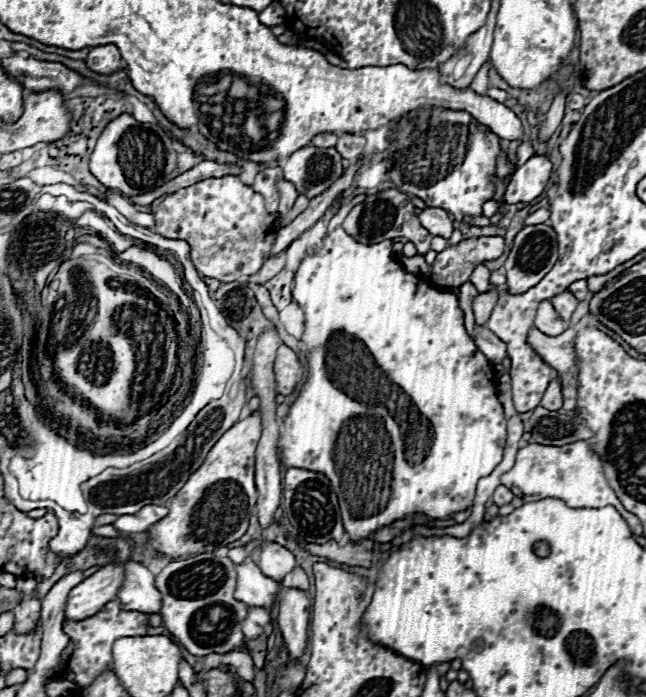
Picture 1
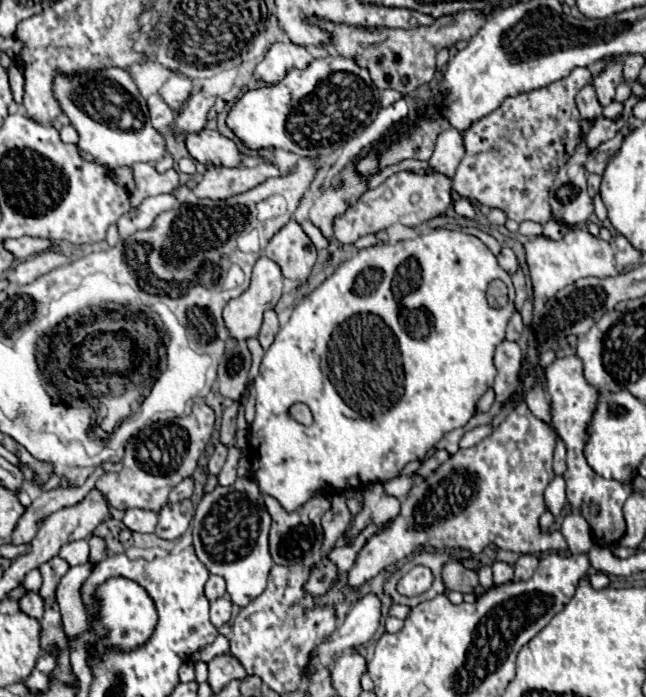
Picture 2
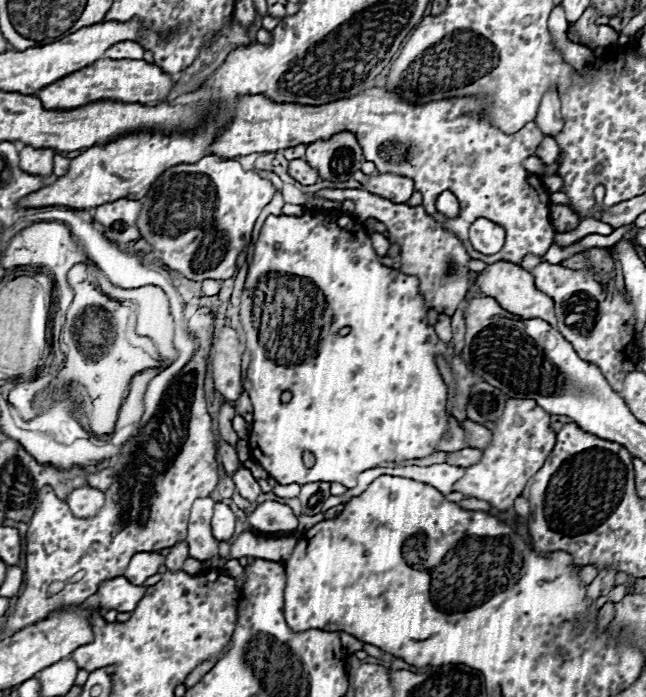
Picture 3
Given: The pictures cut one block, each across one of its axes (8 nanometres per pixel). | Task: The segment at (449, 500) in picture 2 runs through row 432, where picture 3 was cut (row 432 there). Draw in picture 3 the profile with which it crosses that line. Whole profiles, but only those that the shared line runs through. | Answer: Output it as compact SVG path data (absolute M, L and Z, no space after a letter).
M508 398L500 418L494 422L492 442L482 448L480 462L464 468L464 476L452 486L452 490L462 492L466 498L486 500L492 508L504 512L514 506L514 500L520 496L526 482L542 468L554 444L556 432L550 428L550 414L534 400Z

